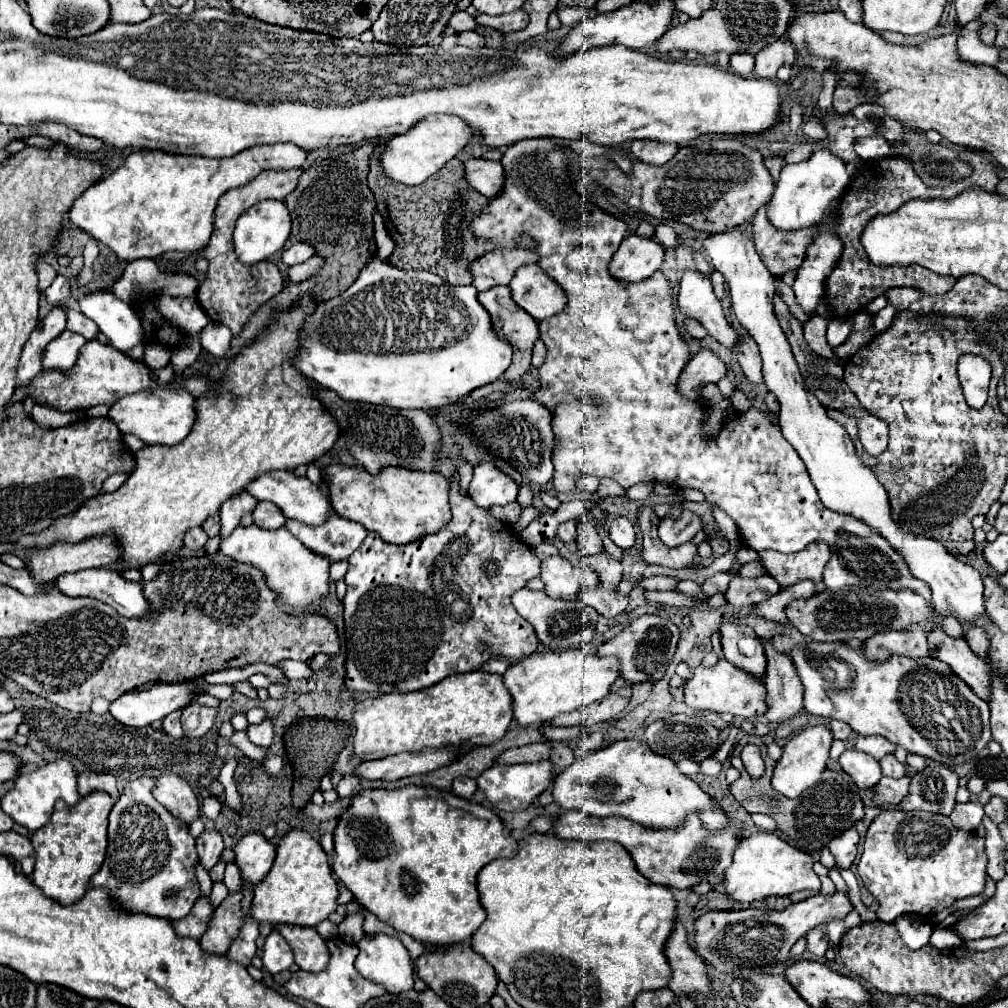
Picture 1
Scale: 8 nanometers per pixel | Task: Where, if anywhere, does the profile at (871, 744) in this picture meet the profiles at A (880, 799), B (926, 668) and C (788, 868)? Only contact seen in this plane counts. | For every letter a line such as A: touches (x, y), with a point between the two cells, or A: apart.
A: apart
B: touches (879, 735)
C: apart

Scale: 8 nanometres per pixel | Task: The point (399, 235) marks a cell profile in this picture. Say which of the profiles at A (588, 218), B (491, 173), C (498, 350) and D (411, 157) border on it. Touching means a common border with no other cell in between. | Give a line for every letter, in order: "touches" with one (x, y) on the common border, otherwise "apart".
A: touches (475, 234)
B: touches (469, 184)
C: touches (426, 270)
D: touches (400, 181)

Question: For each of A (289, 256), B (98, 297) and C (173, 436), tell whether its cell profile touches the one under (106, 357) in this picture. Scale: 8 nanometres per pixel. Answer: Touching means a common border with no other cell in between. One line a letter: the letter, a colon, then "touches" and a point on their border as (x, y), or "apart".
A: apart
B: touches (117, 348)
C: touches (133, 393)

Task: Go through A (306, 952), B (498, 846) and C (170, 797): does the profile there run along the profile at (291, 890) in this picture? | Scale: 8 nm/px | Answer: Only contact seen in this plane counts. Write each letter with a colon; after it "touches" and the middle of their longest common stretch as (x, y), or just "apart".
A: touches (294, 924)
B: touches (334, 873)
C: apart

